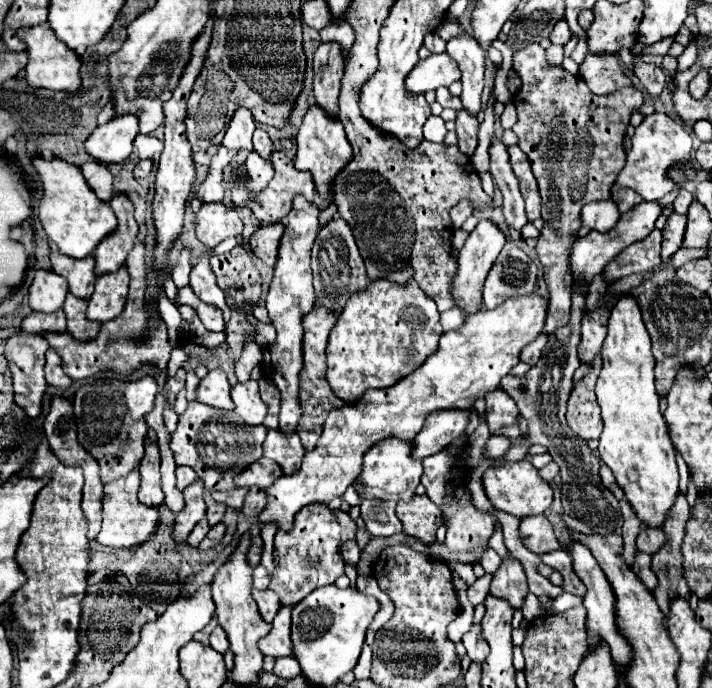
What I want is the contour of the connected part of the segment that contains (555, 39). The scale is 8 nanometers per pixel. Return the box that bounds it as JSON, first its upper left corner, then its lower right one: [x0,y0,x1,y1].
[549,20,570,44]

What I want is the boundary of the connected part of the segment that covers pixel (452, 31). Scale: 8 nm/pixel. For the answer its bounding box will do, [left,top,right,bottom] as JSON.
[436,22,464,40]

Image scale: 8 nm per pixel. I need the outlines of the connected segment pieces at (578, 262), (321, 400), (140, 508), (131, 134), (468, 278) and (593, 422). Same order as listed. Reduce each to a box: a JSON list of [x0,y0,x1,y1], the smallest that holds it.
[[570,202,662,288],[298,306,346,450],[96,472,158,548],[84,116,138,164],[452,220,506,314],[568,386,600,438]]

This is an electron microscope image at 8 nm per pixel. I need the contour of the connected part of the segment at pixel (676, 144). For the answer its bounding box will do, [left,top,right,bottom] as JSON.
[616,112,692,200]

